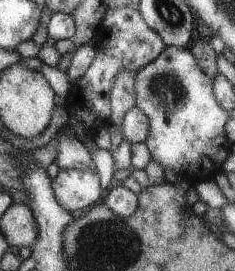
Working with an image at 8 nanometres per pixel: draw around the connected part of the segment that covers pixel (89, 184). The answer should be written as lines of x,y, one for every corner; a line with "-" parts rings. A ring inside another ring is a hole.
61,169
52,180
51,184
53,184
55,198
69,213
96,205
97,200
106,193
101,189
100,176
97,170

